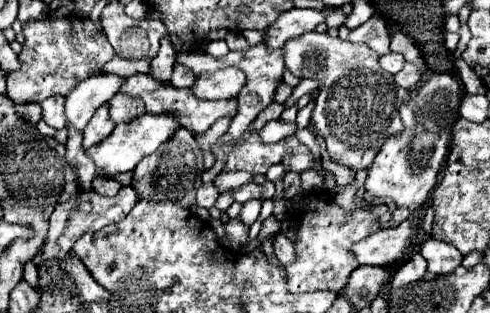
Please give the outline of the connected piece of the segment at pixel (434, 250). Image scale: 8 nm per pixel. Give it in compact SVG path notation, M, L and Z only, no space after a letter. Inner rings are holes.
M432 237L422 243L420 253L428 261L428 271L434 275L448 275L462 263L462 255L458 253L458 249Z

